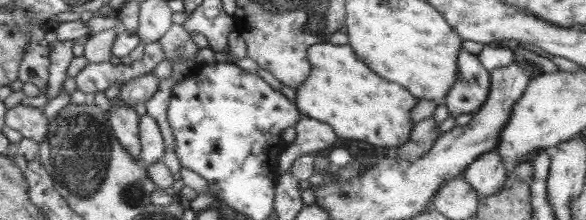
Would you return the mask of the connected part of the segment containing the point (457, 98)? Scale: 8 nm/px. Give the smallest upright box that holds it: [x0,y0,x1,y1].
[444,51,489,118]

